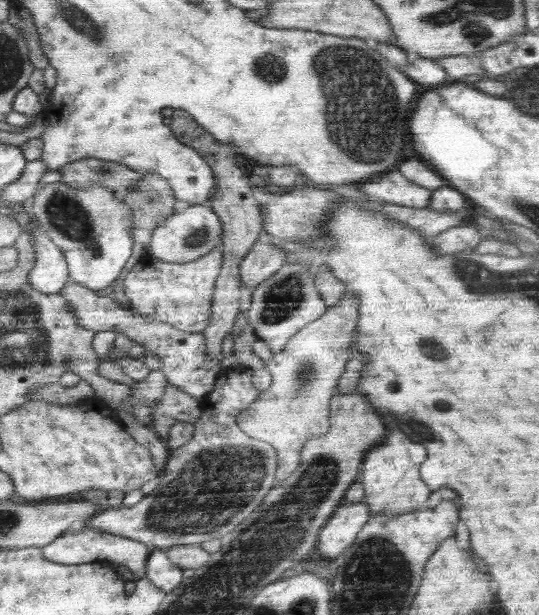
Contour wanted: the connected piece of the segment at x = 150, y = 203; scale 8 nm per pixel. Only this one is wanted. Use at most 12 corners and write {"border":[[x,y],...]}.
{"border":[[144,175],[125,201],[136,228],[155,229],[173,214],[167,178]]}

